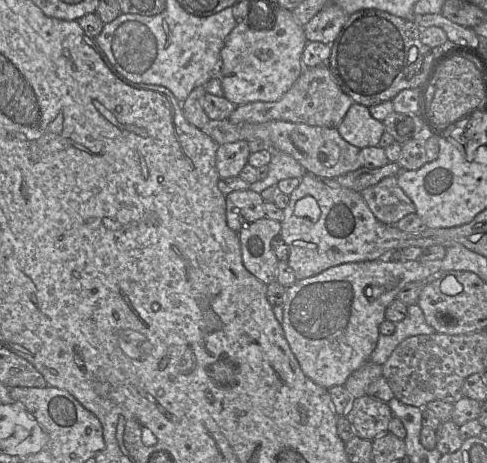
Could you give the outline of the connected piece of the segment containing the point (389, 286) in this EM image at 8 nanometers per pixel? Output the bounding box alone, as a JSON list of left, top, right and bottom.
[282,258,447,389]

